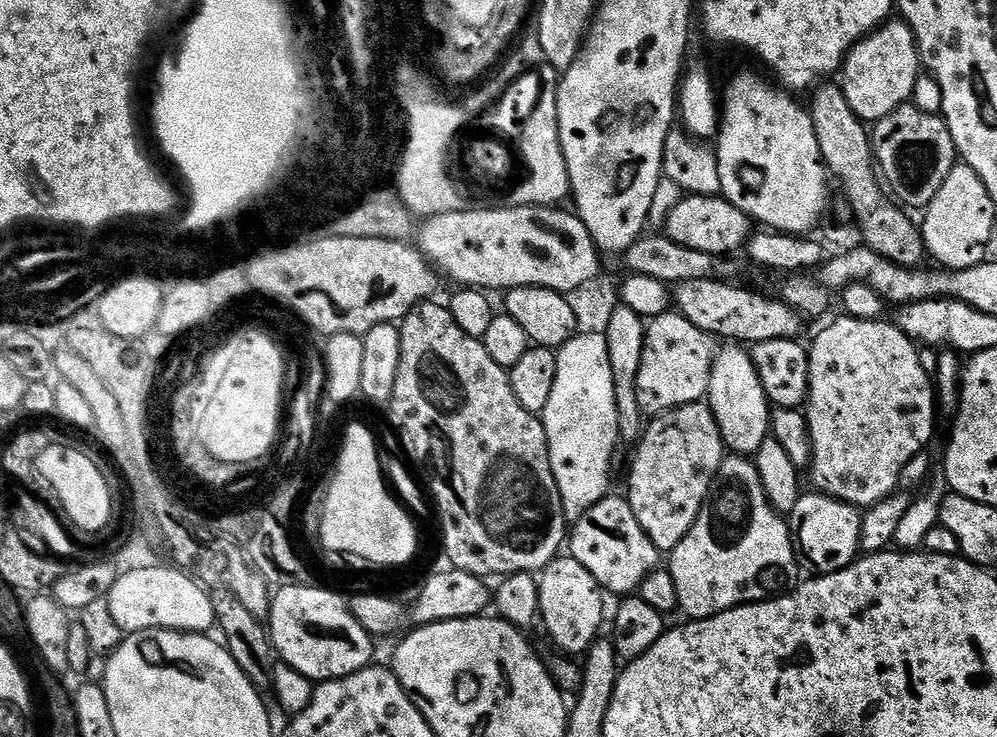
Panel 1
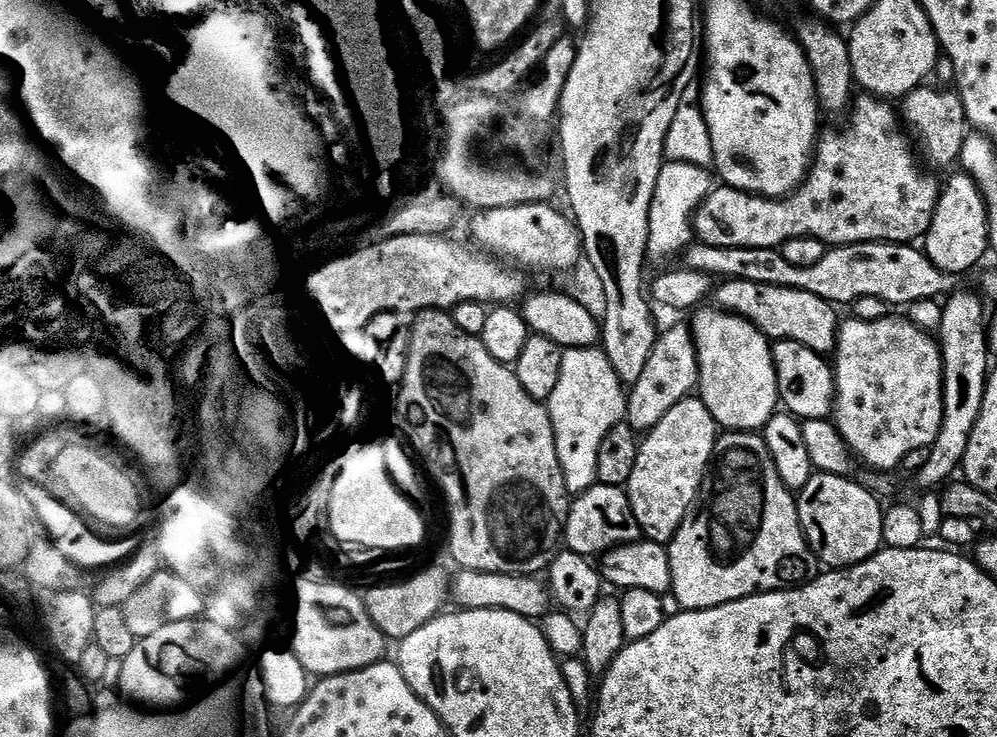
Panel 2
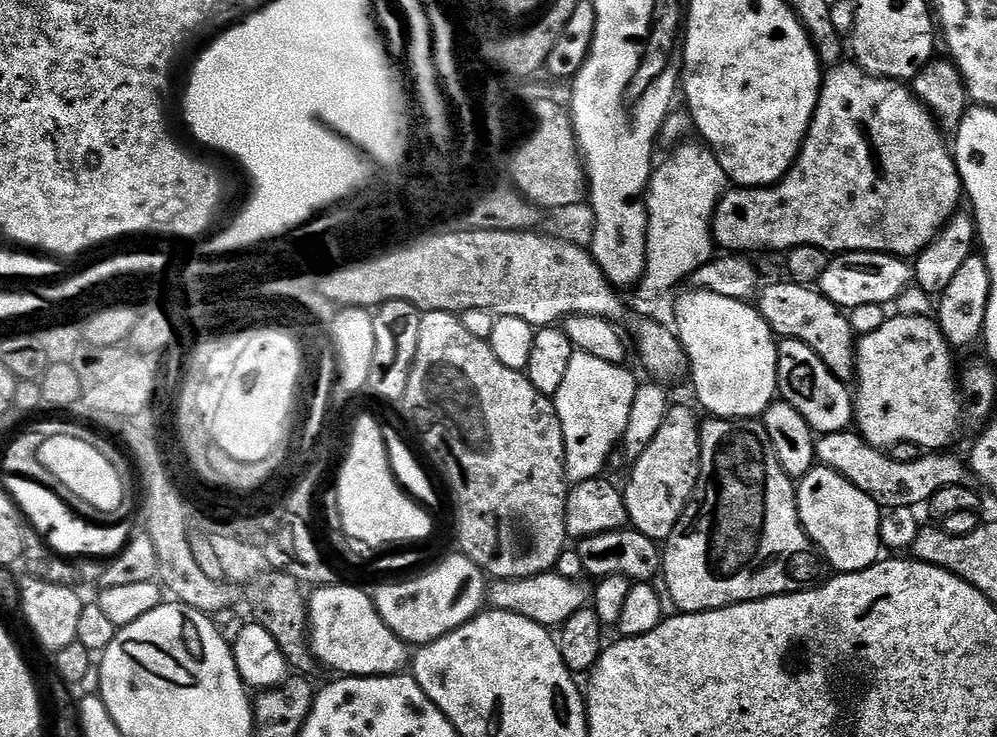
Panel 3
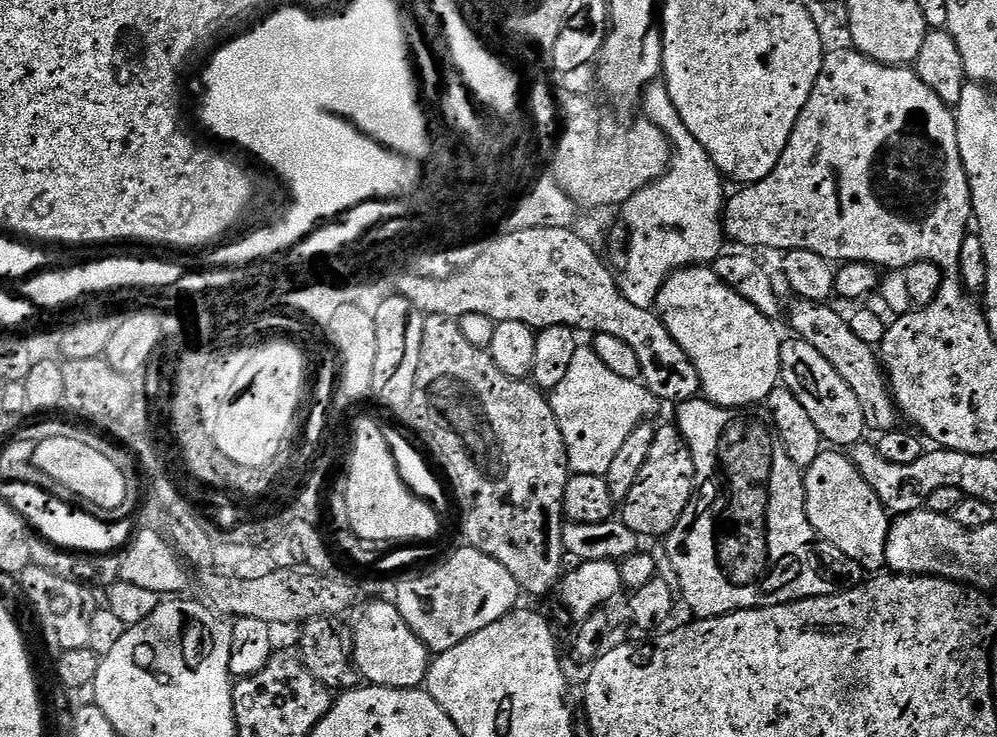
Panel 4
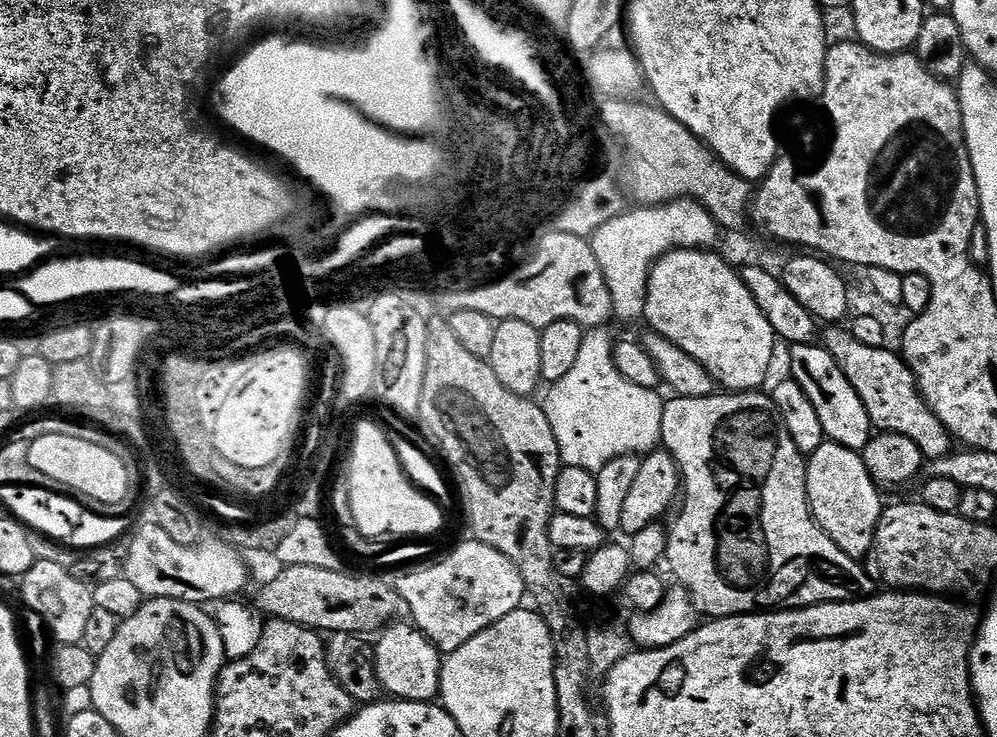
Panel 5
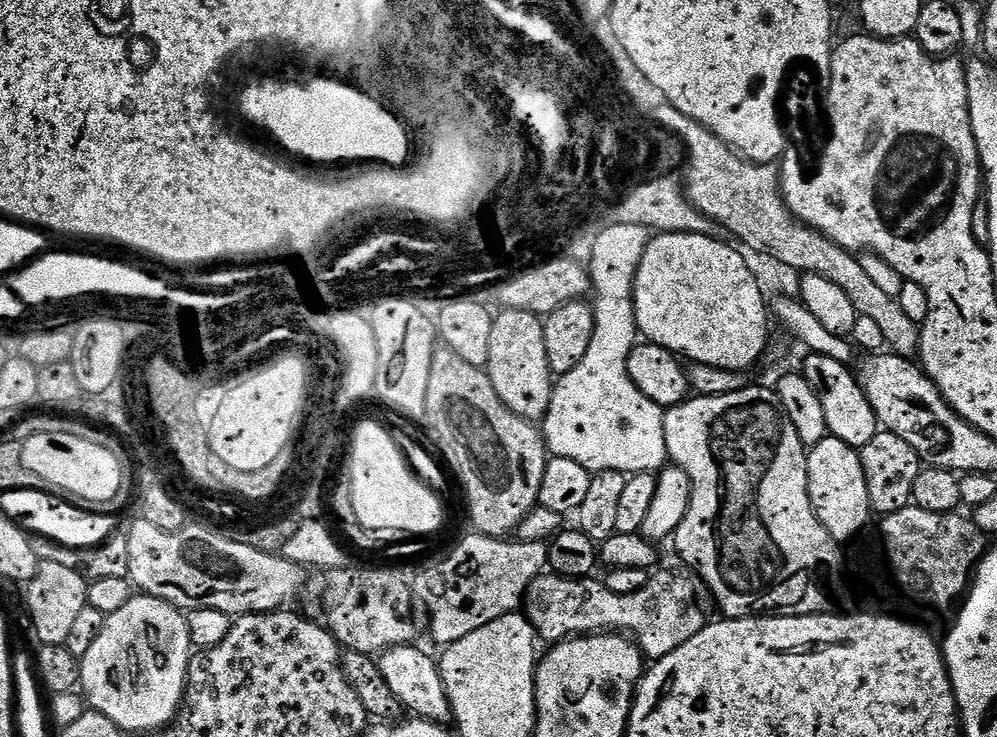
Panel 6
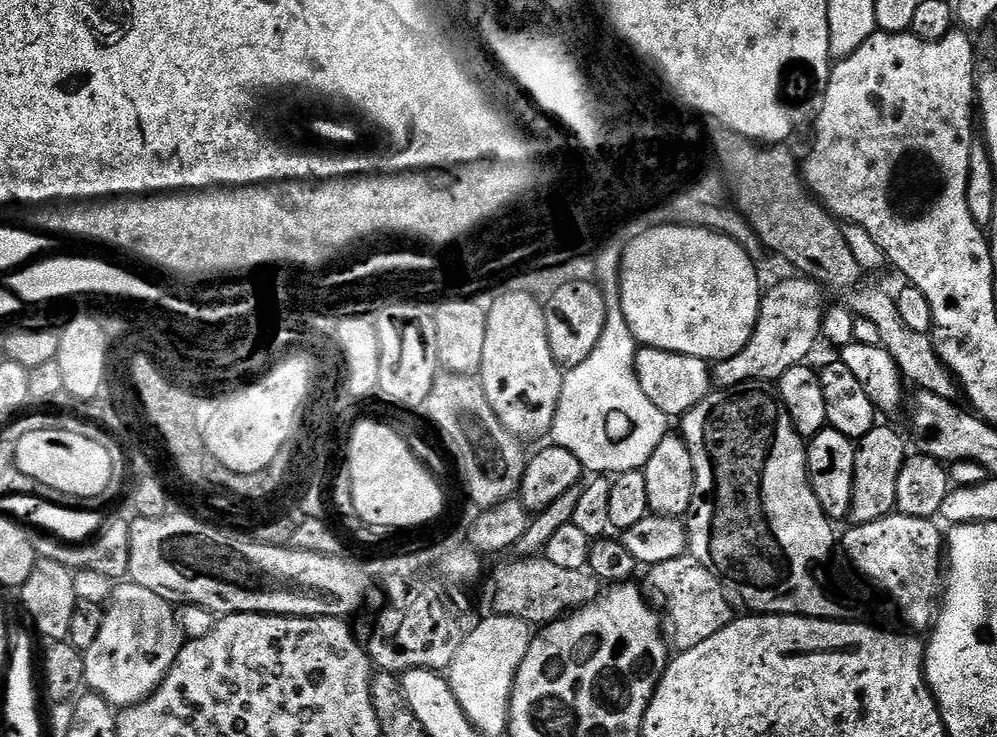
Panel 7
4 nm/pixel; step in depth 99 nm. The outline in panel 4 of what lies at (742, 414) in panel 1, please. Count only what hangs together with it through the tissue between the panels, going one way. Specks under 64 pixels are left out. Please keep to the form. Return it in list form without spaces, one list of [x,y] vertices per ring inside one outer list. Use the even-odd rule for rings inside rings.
[[[693,266],[681,268],[679,272],[672,273],[672,277],[665,282],[658,294],[655,311],[658,313],[660,321],[666,326],[666,330],[674,338],[674,342],[678,342],[678,346],[682,346],[682,350],[686,350],[690,362],[694,362],[694,366],[698,370],[701,393],[711,404],[716,404],[719,408],[751,408],[767,401],[768,395],[780,384],[780,346],[782,336],[776,333],[776,328],[772,325],[775,323],[769,317],[763,316],[754,306],[750,306],[750,302],[746,302],[746,298],[742,298],[736,293],[730,284],[722,282],[722,278],[718,278],[718,274],[711,267]]]

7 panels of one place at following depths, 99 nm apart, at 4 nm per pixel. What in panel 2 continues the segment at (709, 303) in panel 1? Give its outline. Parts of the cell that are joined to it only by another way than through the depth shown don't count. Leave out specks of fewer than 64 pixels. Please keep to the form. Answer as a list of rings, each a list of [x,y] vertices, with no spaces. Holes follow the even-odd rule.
[[[733,279],[731,282],[721,283],[724,285],[721,288],[719,285],[714,300],[720,303],[717,305],[721,309],[735,310],[739,313],[738,315],[741,319],[748,320],[763,336],[767,336],[769,341],[793,340],[821,354],[831,353],[835,349],[838,319],[836,320],[837,309],[831,303],[824,301],[820,297],[816,297],[814,294],[803,292],[800,289],[781,288],[777,286],[767,288],[764,284],[756,283],[751,279]]]

